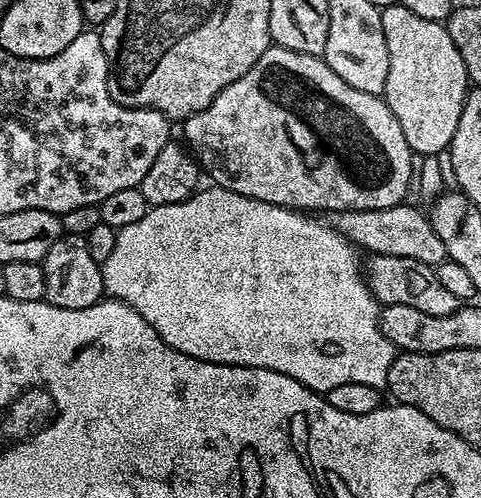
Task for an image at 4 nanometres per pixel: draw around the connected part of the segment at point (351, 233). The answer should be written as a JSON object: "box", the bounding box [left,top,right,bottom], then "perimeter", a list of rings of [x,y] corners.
{"box":[328,204,447,268],"perimeter":[[[409,204],[375,210],[336,210],[329,215],[328,225],[353,242],[359,251],[367,250],[370,256],[383,254],[415,258],[435,268],[447,261],[444,243],[436,234],[436,228],[432,228],[429,217]]]}

